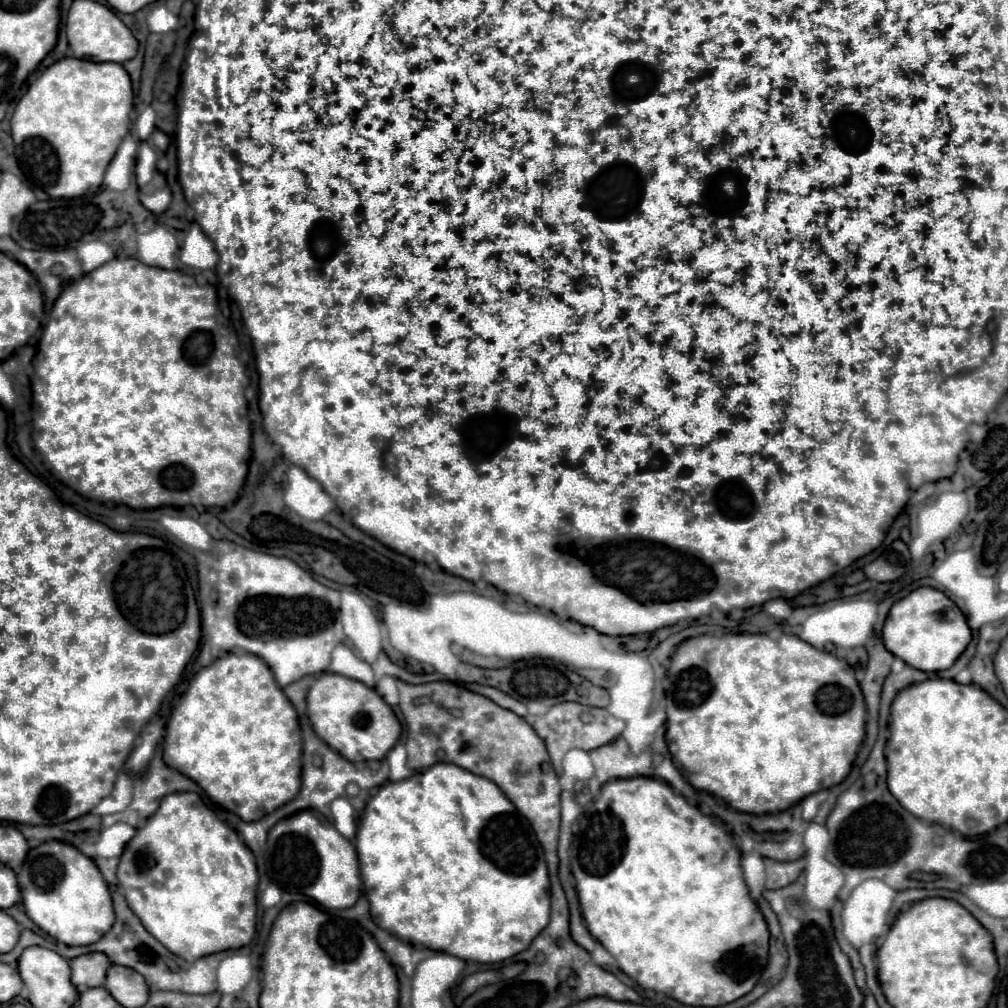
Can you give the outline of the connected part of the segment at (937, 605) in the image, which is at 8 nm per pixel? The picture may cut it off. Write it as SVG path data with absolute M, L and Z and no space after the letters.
M932 587L914 589L904 599L896 601L884 621L884 647L902 659L906 665L920 671L944 671L954 665L972 639L972 631L964 613L942 591Z

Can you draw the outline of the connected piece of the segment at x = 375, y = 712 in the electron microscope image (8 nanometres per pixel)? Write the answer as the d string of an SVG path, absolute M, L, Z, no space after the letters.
M322 673L308 691L308 719L320 739L352 763L382 761L400 737L400 723L384 699L360 681Z

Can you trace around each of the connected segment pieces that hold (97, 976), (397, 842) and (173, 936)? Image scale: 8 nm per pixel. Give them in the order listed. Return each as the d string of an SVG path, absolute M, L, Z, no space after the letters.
M88 953L70 959L72 983L76 987L102 987L110 961L104 953Z
M436 763L428 767L426 771L414 773L412 777L396 783L384 783L378 787L378 791L368 799L362 819L358 823L356 831L356 853L360 861L360 873L366 889L366 897L370 901L370 915L374 917L374 923L392 935L412 943L412 945L424 945L432 951L444 951L454 957L460 957L464 961L476 961L476 963L500 963L504 959L514 957L516 953L524 951L532 939L548 925L550 915L550 883L544 851L530 827L530 823L516 811L516 807L506 799L506 795L498 789L496 783L492 783L486 777L478 777L458 765L450 763Z
M172 793L162 799L160 809L126 845L118 865L120 891L146 931L188 963L218 951L240 949L246 947L256 933L258 871L254 855L250 851L248 859L248 851L250 849L240 841L236 831L230 829L196 793Z

